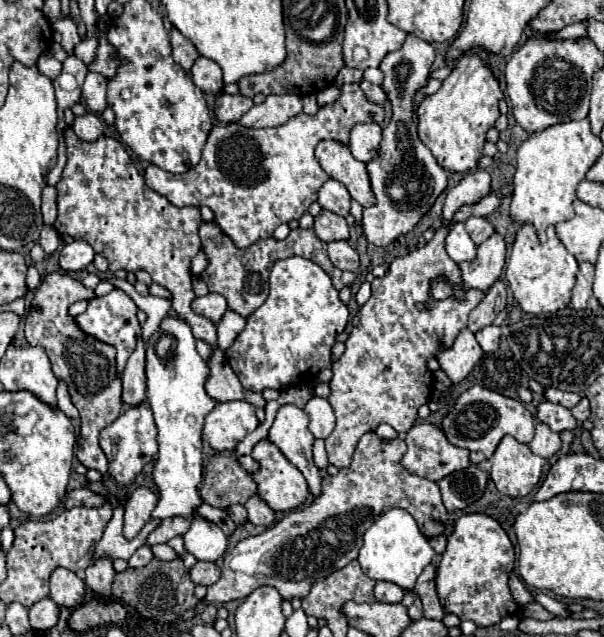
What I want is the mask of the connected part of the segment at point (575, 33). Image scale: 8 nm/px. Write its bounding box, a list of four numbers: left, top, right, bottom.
[548,23,586,39]

